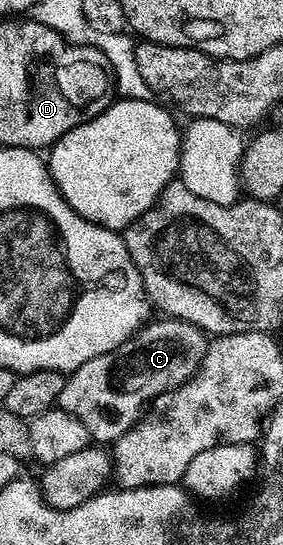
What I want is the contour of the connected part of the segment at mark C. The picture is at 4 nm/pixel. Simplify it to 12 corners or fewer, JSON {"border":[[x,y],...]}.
{"border":[[149,322],[75,368],[58,406],[111,445],[196,375],[209,343]]}

